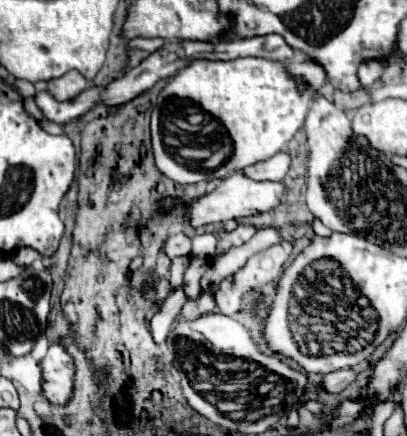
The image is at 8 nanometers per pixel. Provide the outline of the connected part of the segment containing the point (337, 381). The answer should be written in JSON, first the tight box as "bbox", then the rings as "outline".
{"bbox":[324,369,356,393],"outline":[[[340,369],[340,371],[332,371],[324,377],[324,389],[328,393],[340,393],[342,389],[346,389],[352,381],[356,379],[356,371],[354,369]]]}

